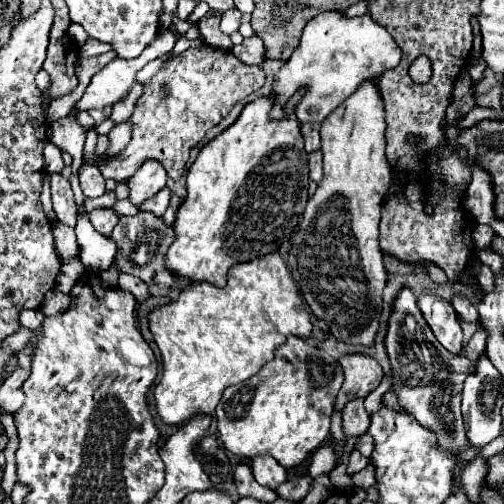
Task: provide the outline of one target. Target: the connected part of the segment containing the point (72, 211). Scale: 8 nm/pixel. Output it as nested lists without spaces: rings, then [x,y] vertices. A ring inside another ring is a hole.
[[[51,174],[49,182],[51,182],[51,202],[53,202],[53,210],[57,214],[57,220],[65,226],[75,228],[77,204],[75,204],[69,180],[65,180],[61,174]]]

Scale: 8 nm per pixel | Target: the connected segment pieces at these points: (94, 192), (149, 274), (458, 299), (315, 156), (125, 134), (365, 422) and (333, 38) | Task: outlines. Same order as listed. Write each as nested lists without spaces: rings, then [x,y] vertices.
[[[83,164],[79,168],[79,182],[85,198],[97,198],[105,194],[105,178],[101,176],[97,164]]]
[[[135,214],[129,218],[119,218],[117,226],[113,228],[111,240],[117,244],[115,254],[115,266],[119,272],[137,276],[145,284],[175,284],[175,276],[165,270],[163,266],[163,254],[167,252],[167,246],[171,246],[175,234],[171,226],[165,226],[161,218],[155,218],[153,214]]]
[[[453,296],[451,304],[453,304],[453,308],[457,312],[457,318],[461,322],[477,322],[479,320],[479,318],[473,318],[473,314],[471,314],[471,302],[465,300],[463,296]]]
[[[319,150],[309,154],[309,178],[311,178],[313,182],[319,182],[319,180],[323,178],[323,168],[321,168],[321,154],[319,154]]]
[[[123,122],[123,124],[117,124],[113,126],[113,130],[109,132],[109,146],[107,146],[107,160],[111,156],[117,156],[131,140],[131,126],[129,122]]]
[[[359,398],[343,408],[341,418],[343,418],[343,432],[347,436],[359,436],[359,434],[365,434],[369,430],[371,416],[367,414],[363,400],[359,400]]]
[[[319,14],[315,16],[311,22],[307,22],[301,42],[295,48],[295,52],[291,54],[291,58],[283,64],[283,68],[275,74],[275,82],[273,82],[273,98],[275,98],[275,106],[271,108],[271,120],[281,120],[285,116],[285,106],[287,102],[295,96],[297,90],[305,90],[305,94],[301,96],[297,108],[295,108],[295,116],[299,122],[323,122],[339,104],[343,104],[367,78],[375,78],[381,72],[395,68],[401,60],[401,50],[395,44],[395,40],[391,38],[391,34],[379,26],[377,22],[371,20],[369,14],[359,16],[359,18],[347,18],[345,14]]]

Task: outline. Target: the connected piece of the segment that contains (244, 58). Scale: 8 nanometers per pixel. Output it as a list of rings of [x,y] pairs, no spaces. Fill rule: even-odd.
[[[257,36],[245,38],[239,46],[233,46],[231,52],[247,66],[259,66],[263,62],[263,42]]]

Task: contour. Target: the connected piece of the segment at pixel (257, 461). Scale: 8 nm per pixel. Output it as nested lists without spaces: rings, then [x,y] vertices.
[[[255,456],[251,460],[251,472],[261,486],[271,490],[275,490],[275,486],[287,480],[287,470],[283,470],[273,458],[267,456]]]

